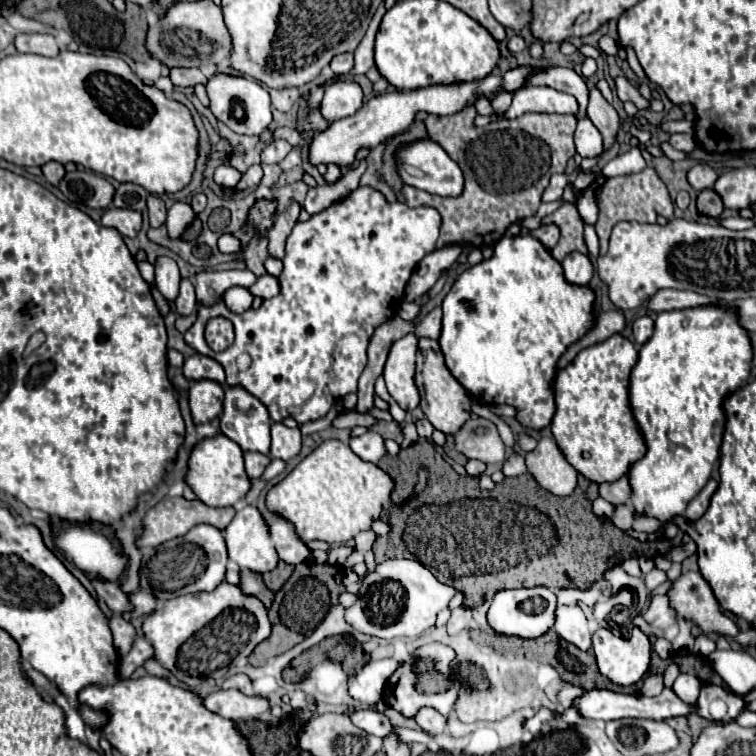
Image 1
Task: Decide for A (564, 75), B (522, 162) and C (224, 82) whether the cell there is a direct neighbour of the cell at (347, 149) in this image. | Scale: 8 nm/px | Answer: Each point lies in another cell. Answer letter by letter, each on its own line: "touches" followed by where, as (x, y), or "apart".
A: touches (528, 77)
B: touches (452, 114)
C: apart

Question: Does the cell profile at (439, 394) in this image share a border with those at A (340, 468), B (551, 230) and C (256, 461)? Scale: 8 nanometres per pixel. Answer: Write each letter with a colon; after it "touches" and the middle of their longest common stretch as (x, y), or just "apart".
A: apart
B: apart
C: apart

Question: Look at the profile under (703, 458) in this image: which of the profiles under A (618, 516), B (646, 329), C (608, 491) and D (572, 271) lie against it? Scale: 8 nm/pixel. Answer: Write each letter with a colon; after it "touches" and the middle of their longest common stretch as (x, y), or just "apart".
A: touches (633, 507)
B: touches (651, 334)
C: touches (630, 488)
D: apart

